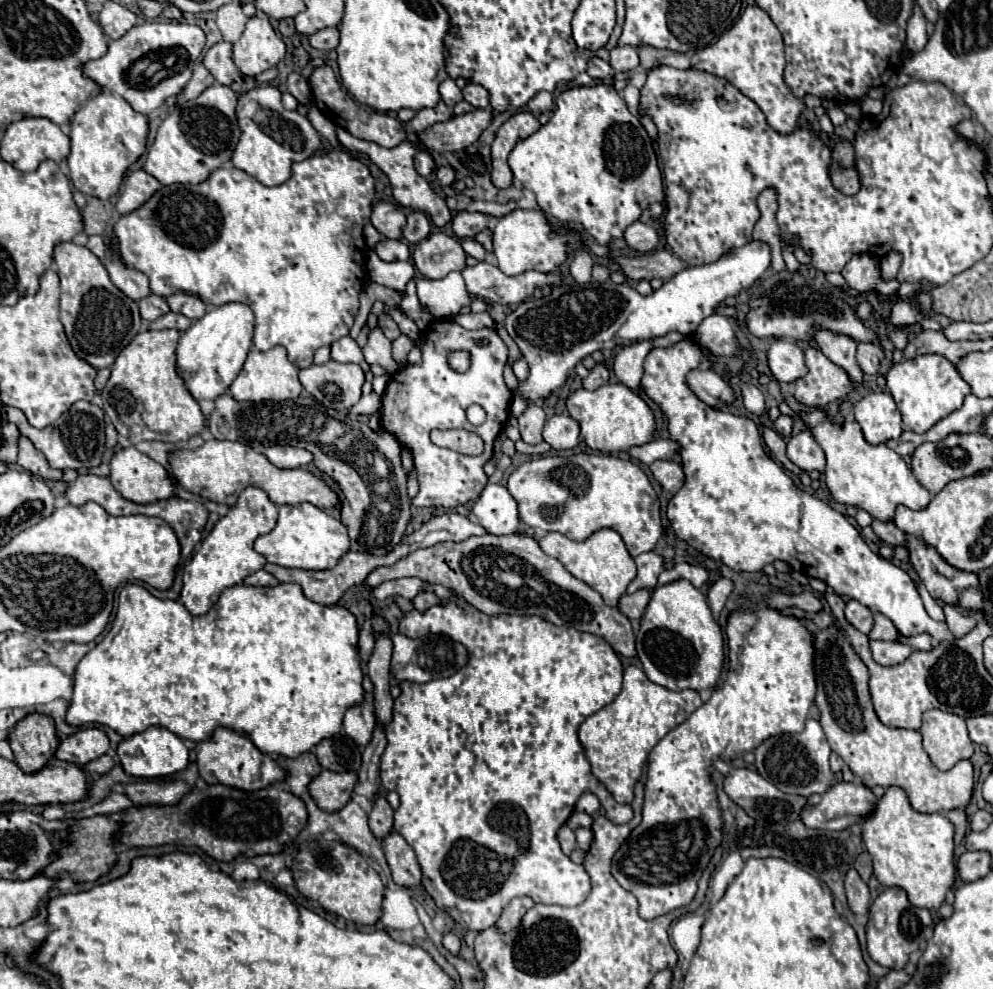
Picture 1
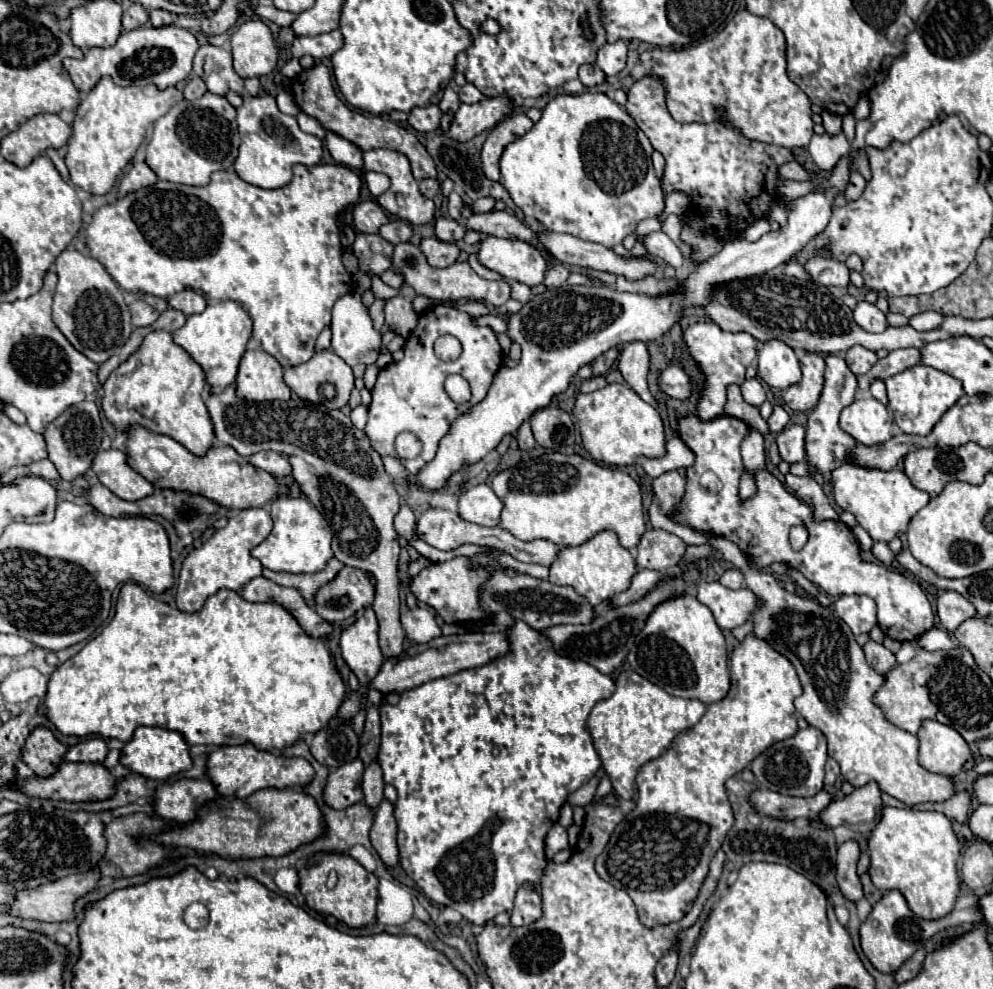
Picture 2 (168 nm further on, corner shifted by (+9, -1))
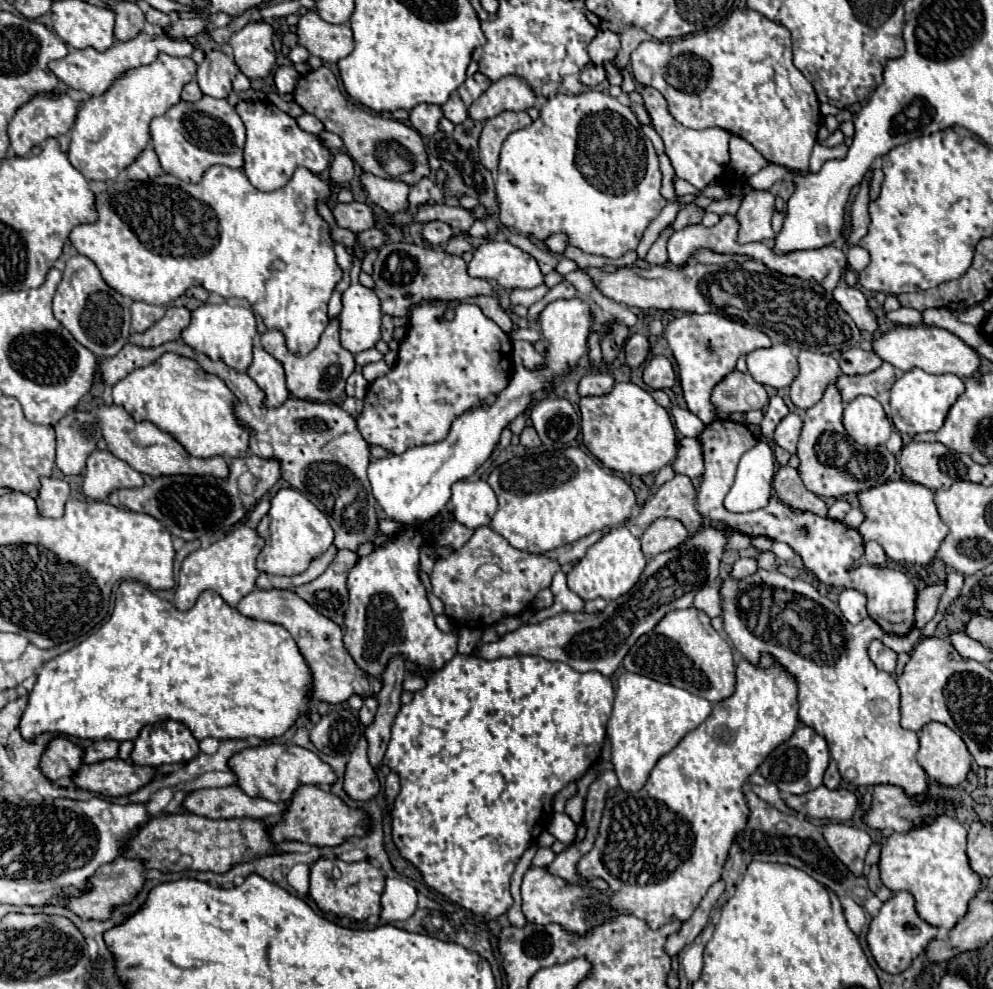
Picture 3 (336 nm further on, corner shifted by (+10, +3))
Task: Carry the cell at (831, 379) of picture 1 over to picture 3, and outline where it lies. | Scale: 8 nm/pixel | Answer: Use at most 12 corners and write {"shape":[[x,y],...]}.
{"shape":[[800,351],[800,373],[790,399],[800,409],[816,405],[840,377],[832,355]]}

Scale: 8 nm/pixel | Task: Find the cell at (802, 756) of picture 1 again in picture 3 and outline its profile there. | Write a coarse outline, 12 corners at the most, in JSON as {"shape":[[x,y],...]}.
{"shape":[[802,725],[760,765],[782,793],[816,789],[826,741]]}

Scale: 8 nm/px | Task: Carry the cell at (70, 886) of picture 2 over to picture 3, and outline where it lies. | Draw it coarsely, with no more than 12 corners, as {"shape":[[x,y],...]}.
{"shape":[[118,857],[70,899],[82,919],[110,919],[146,883],[142,859]]}

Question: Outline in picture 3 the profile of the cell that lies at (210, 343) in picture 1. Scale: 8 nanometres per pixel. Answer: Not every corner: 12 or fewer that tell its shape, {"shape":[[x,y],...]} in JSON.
{"shape":[[206,303],[182,341],[244,373],[252,363],[250,307]]}

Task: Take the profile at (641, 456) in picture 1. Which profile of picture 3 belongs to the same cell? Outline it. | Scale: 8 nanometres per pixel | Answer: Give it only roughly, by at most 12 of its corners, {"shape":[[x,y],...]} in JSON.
{"shape":[[680,439],[676,473],[702,477],[704,457],[698,439]]}

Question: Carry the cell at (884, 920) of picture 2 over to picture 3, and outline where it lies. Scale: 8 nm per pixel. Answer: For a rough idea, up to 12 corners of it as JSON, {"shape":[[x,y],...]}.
{"shape":[[908,891],[872,919],[866,941],[880,969],[902,973],[936,927]]}

